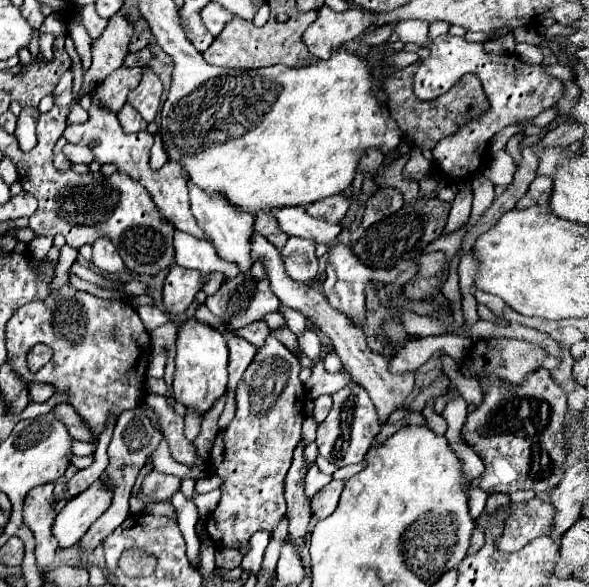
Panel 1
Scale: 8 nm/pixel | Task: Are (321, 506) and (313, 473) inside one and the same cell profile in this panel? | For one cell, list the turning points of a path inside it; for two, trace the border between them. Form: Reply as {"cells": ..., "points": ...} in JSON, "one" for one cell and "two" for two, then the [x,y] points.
{"cells":"two","points":[[310,505],[312,503],[312,498],[315,498],[315,495],[320,490],[322,490],[324,486],[327,486],[333,479]]}

